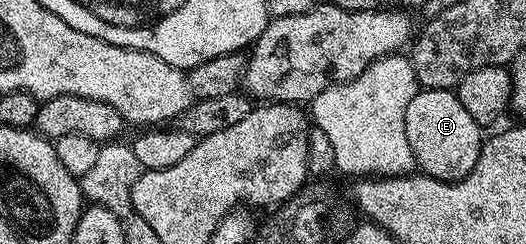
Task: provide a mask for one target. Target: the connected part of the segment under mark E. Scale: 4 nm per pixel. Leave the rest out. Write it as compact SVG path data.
M421 89L415 97L411 97L411 105L407 105L407 141L411 141L411 153L415 157L417 167L432 179L442 179L445 183L458 183L471 169L475 169L475 161L479 161L483 128L463 109L459 97L453 91L443 89Z

